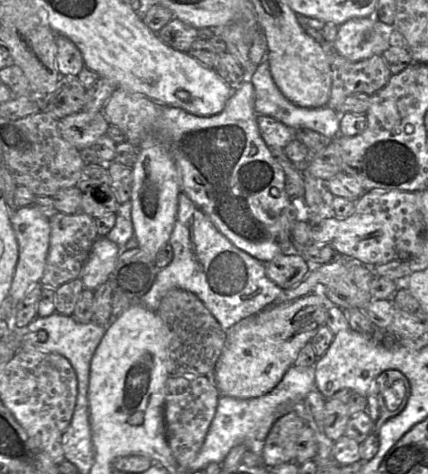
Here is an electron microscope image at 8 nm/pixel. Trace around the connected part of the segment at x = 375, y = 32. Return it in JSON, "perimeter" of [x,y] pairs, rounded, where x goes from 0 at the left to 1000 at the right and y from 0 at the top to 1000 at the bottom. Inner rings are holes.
{"perimeter":[[[876,34],[822,38],[792,53],[783,105],[808,124],[832,131],[893,114],[909,99],[914,53],[883,46]]]}

